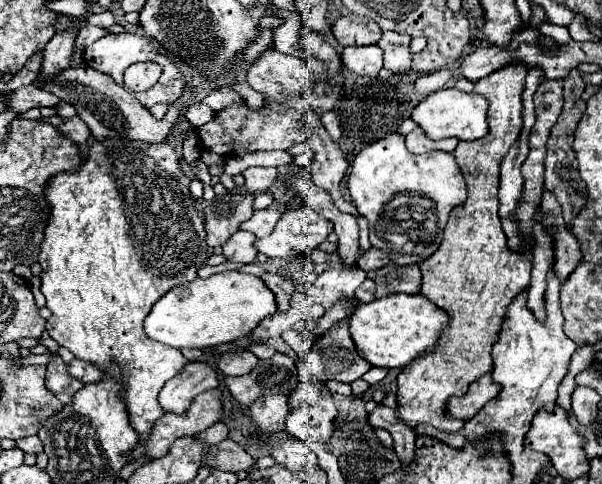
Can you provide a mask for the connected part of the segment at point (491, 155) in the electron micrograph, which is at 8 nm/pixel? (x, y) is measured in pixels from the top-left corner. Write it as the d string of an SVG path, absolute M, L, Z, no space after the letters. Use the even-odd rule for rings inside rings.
M511 62L493 74L475 82L475 92L483 94L489 100L489 134L479 140L459 142L455 148L455 160L463 172L467 182L467 200L463 206L455 206L451 210L449 222L445 226L443 242L439 248L421 262L421 294L429 298L439 308L447 310L449 324L445 326L437 348L411 362L397 376L397 400L399 400L399 416L401 420L413 428L419 424L431 424L445 432L459 432L463 428L461 422L443 420L445 402L449 396L463 396L471 382L489 374L493 370L491 348L501 330L501 322L505 318L507 306L519 290L529 284L531 266L533 266L533 226L535 214L541 204L541 194L545 190L545 156L547 156L547 140L551 128L555 126L559 112L563 108L563 80L543 80L535 92L535 114L537 122L531 130L529 138L529 156L521 168L523 174L523 194L515 208L515 224L523 238L521 250L511 250L507 246L507 236L501 228L501 218L497 214L499 208L499 164L509 152L509 148L517 142L519 132L523 130L523 100L521 94L525 90L525 74L527 66L523 62Z

